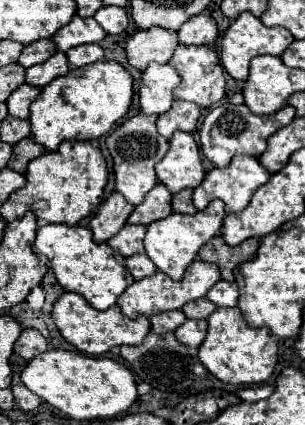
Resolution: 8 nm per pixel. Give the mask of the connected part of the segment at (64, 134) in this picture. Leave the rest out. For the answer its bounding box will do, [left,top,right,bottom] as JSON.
[31,60,133,150]

